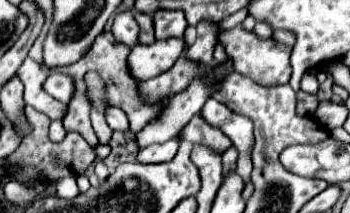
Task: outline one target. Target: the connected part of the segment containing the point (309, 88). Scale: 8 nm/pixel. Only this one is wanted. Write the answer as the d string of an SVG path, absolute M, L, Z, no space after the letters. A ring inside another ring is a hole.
M307 71L301 80L300 89L306 93L316 94L319 89L319 82L314 71Z

